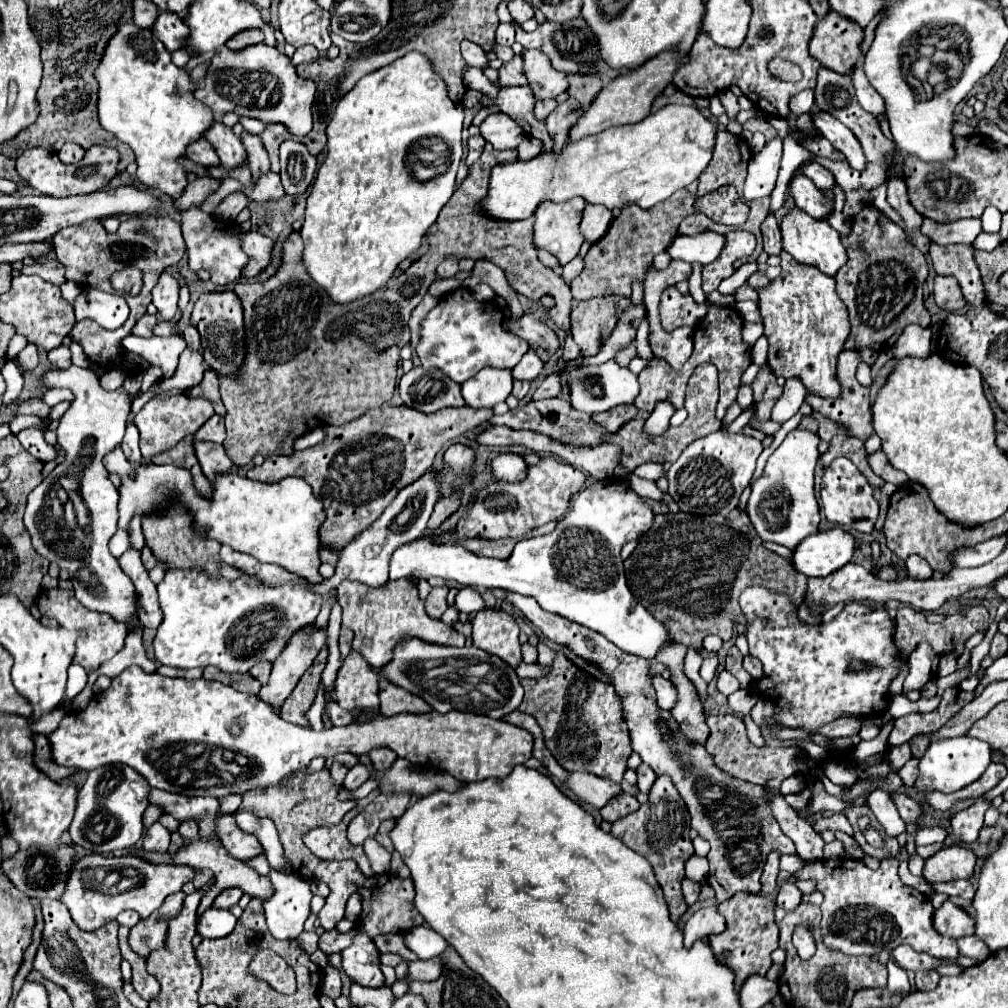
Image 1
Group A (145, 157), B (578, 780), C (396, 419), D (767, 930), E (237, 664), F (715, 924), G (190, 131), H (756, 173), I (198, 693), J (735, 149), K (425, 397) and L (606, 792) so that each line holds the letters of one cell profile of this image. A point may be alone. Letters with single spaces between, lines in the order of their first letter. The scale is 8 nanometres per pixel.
A G
B L
C
D
E
F
H
I
J
K

